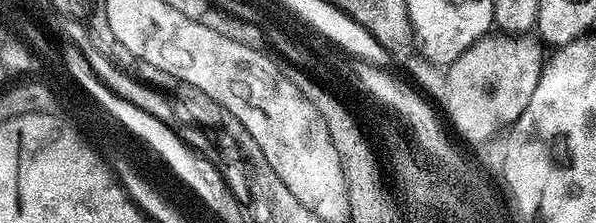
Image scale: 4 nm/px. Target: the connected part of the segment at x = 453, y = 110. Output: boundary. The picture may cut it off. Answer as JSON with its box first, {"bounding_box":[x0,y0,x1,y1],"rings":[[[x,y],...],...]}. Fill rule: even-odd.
{"bounding_box":[442,34,545,141],"rings":[[[488,34],[467,48],[467,53],[459,57],[459,64],[452,62],[455,69],[451,69],[442,94],[455,124],[471,140],[484,141],[492,132],[505,128],[506,122],[519,117],[529,98],[533,98],[543,72],[545,48],[538,39],[531,38],[527,34]]]}

